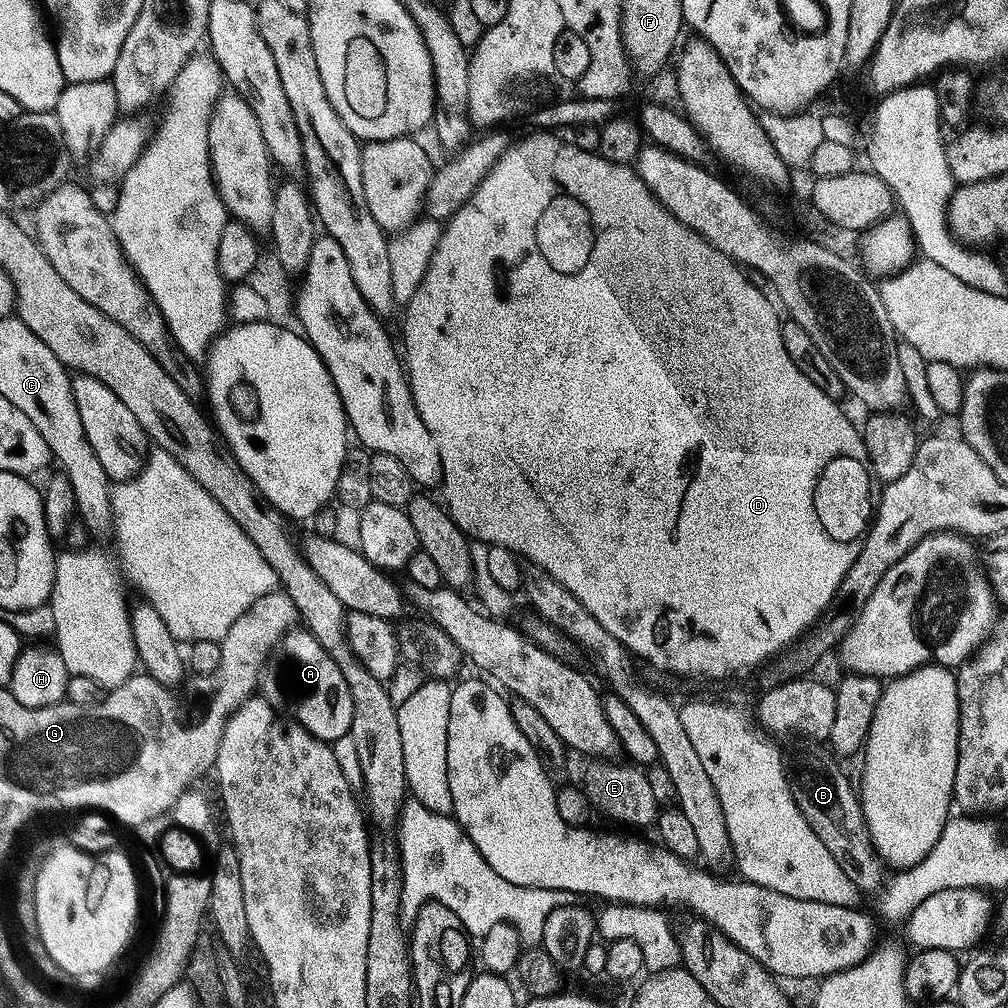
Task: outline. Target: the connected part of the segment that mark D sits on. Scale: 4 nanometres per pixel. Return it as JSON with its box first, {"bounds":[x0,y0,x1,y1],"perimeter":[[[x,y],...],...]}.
{"bounds":[402,130,874,680],"perimeter":[[[536,130],[532,134],[533,136],[528,136],[517,144],[515,141],[504,151],[490,174],[482,178],[478,190],[474,190],[470,199],[443,225],[441,240],[430,258],[425,277],[403,309],[402,363],[406,369],[408,385],[412,387],[414,406],[422,422],[426,422],[426,430],[430,430],[434,442],[438,442],[438,454],[442,454],[442,493],[444,492],[446,511],[464,531],[465,536],[475,538],[485,546],[497,544],[509,548],[510,551],[519,553],[525,561],[546,570],[546,574],[562,582],[562,586],[566,586],[566,590],[570,590],[570,594],[574,594],[574,598],[578,598],[578,602],[582,602],[582,606],[586,606],[586,610],[594,614],[597,622],[610,635],[618,638],[618,642],[633,657],[641,661],[649,660],[658,671],[673,672],[676,676],[705,676],[708,680],[724,680],[727,676],[740,676],[751,668],[759,669],[781,655],[789,646],[795,645],[823,617],[842,578],[846,578],[846,570],[850,570],[850,566],[854,566],[854,558],[858,558],[858,550],[864,543],[864,533],[874,519],[874,477],[868,465],[861,429],[857,425],[855,428],[844,417],[837,401],[822,394],[822,390],[818,390],[818,386],[814,386],[814,382],[810,382],[810,378],[806,378],[806,374],[802,374],[802,370],[798,370],[798,366],[790,362],[790,354],[786,354],[786,346],[782,346],[782,316],[777,305],[772,305],[764,297],[763,290],[754,281],[748,280],[749,273],[741,265],[722,254],[722,250],[710,246],[706,238],[687,228],[681,220],[674,218],[674,214],[670,214],[670,210],[666,210],[666,206],[662,206],[662,202],[654,198],[646,182],[642,182],[642,178],[629,165],[612,164],[605,156],[578,150],[578,146],[570,146],[568,141],[560,139],[559,135],[551,131]]]}

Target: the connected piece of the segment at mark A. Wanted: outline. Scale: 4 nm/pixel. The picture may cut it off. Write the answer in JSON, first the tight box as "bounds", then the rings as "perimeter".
{"bounds":[258,630,352,742],"perimeter":[[[293,630],[286,633],[280,639],[280,643],[272,649],[272,655],[265,660],[264,670],[258,677],[258,692],[277,714],[284,714],[289,708],[296,715],[293,716],[295,723],[301,724],[305,730],[320,740],[335,742],[338,738],[351,733],[352,703],[346,678],[342,678],[342,670],[334,666],[334,658],[330,658],[328,651],[307,630]]]}

